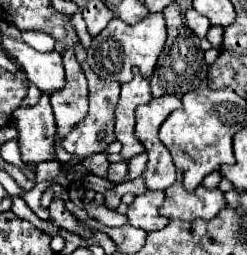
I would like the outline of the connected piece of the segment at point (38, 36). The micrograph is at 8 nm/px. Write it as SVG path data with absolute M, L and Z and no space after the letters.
M20 31L20 35L22 35L22 39L26 43L30 43L38 51L52 51L54 43L56 43L50 35L40 33L40 31Z

